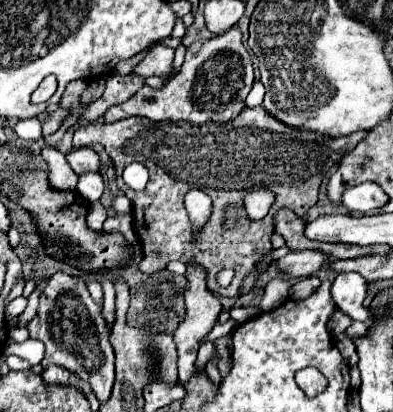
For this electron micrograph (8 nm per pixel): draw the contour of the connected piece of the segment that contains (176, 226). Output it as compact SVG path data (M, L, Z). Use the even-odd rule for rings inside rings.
M261 106L245 108L227 124L195 126L189 122L123 118L113 124L81 124L73 132L73 148L101 142L115 162L117 184L133 202L133 228L141 240L143 252L139 270L153 274L165 270L171 260L185 264L195 262L207 270L207 286L219 296L237 296L243 278L253 272L263 258L271 260L269 236L275 230L273 220L277 210L289 208L297 216L305 216L317 202L319 184L325 172L357 144L357 134L343 136L341 140L325 140L327 136L311 136L311 132L295 132L295 128L279 124L279 120L267 116ZM131 162L141 162L149 170L147 188L141 192L127 188L121 178L121 172ZM191 188L199 188L213 198L213 216L199 240L193 240L189 216L183 206L183 196ZM259 188L275 192L277 202L263 220L249 220L243 212L243 196ZM227 206L235 206L239 210L237 226L231 230L225 228ZM223 268L235 270L235 278L229 288L221 288L215 280L215 274Z

